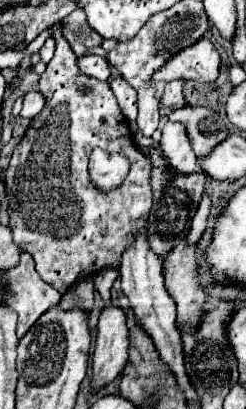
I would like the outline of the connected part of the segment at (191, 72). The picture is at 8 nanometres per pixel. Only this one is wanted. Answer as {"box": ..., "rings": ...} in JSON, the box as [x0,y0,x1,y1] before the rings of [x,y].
{"box":[152,37,220,83],"rings":[[[202,37],[194,45],[178,51],[170,57],[158,73],[152,75],[152,83],[168,83],[172,79],[196,79],[196,81],[214,81],[218,77],[220,55],[214,49],[212,41]]]}

